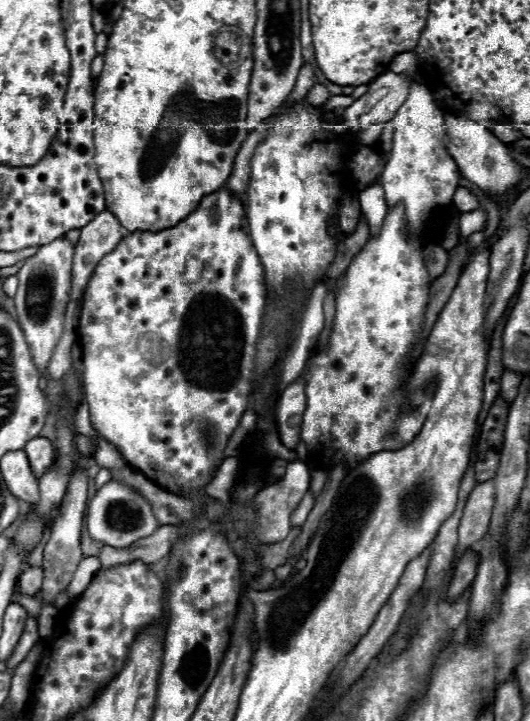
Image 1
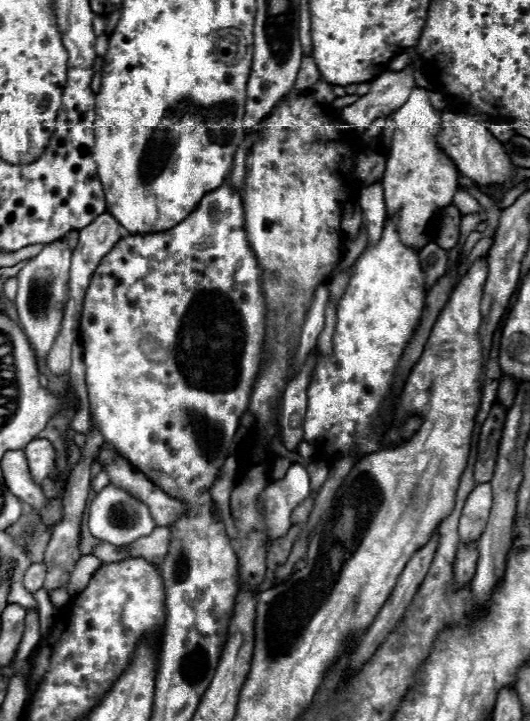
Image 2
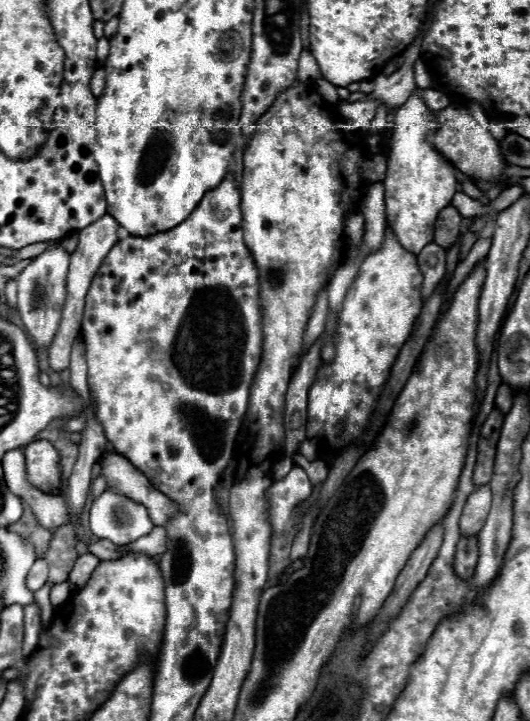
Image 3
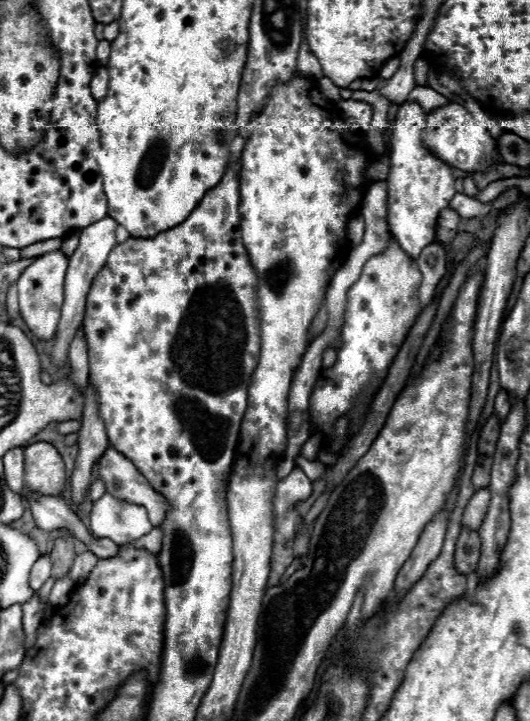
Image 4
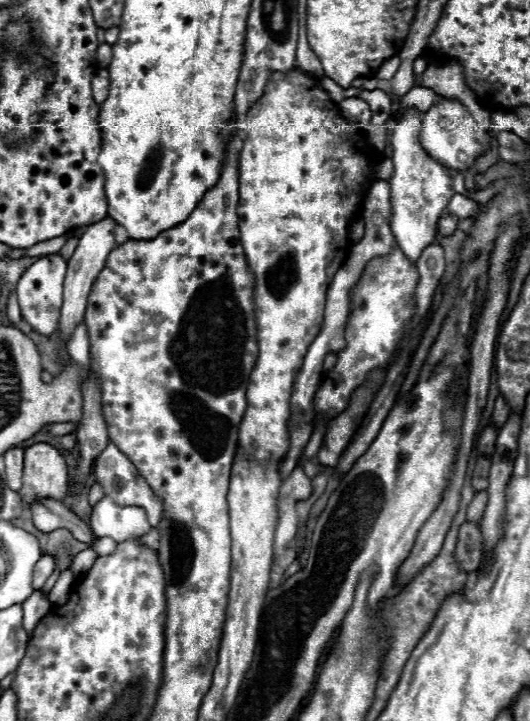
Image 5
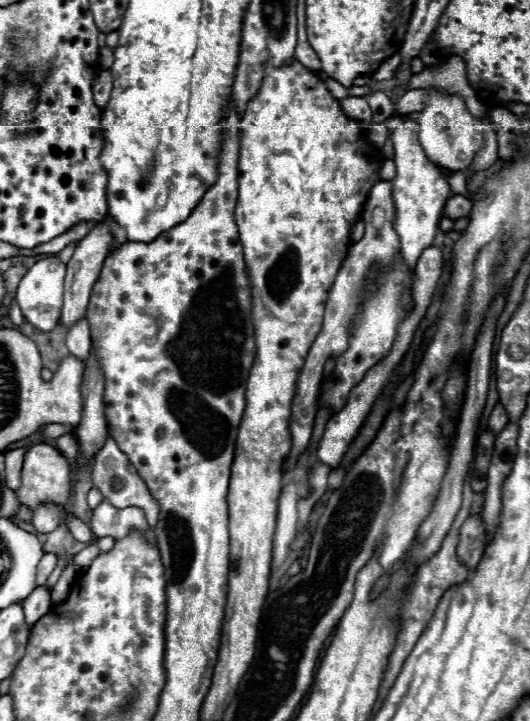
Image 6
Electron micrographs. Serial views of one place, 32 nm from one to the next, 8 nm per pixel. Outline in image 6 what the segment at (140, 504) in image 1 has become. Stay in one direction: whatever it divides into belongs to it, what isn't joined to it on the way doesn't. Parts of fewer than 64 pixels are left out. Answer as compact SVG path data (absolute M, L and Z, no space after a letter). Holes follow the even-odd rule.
M102 500L102 504L92 512L90 530L96 538L112 536L112 538L124 538L130 528L148 530L148 522L144 518L144 512L140 508L114 508L110 502Z

